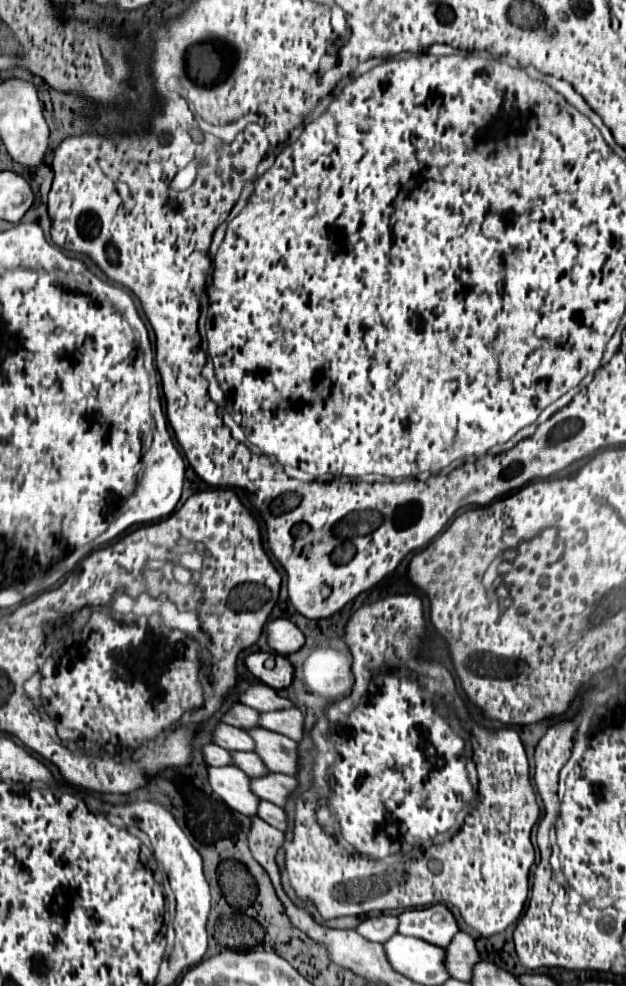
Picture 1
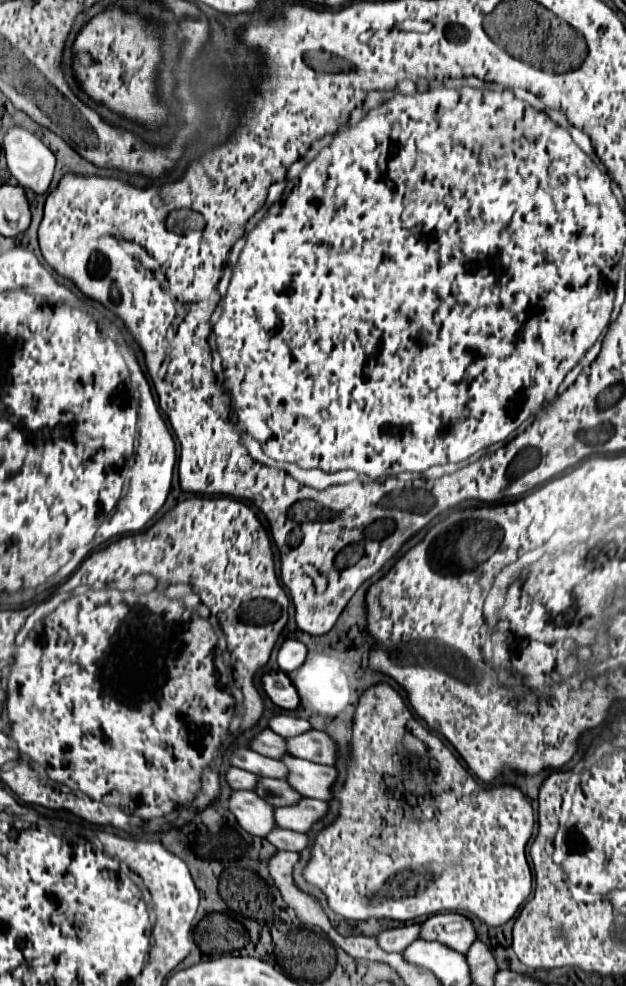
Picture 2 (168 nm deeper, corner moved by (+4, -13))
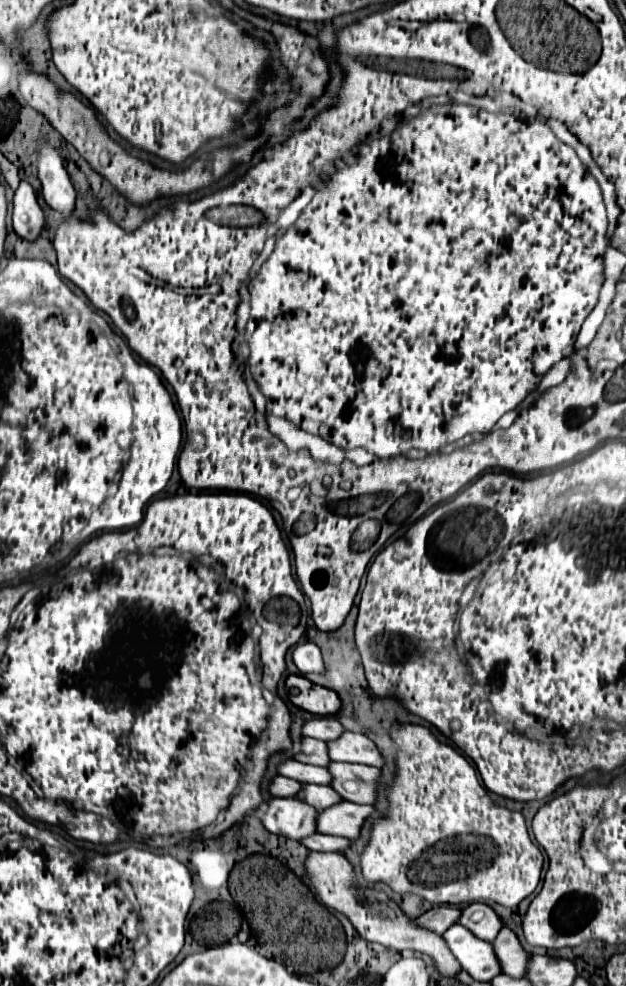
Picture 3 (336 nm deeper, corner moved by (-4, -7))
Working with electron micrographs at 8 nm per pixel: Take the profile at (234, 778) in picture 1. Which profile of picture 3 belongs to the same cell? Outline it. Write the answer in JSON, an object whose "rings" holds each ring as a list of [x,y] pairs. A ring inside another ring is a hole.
{"rings":[[[270,797],[262,805],[262,823],[270,833],[290,839],[302,839],[316,833],[316,809],[294,797]]]}

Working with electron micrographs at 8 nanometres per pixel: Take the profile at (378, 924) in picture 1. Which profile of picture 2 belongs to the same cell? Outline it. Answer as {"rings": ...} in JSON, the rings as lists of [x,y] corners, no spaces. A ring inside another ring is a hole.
{"rings":[[[422,923],[404,925],[398,929],[386,929],[378,933],[378,943],[384,951],[404,951],[410,943],[414,943],[420,937]]]}

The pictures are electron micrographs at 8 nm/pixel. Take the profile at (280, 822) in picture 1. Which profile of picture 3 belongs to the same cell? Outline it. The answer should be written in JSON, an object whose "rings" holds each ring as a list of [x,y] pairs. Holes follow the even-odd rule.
{"rings":[[[312,833],[310,837],[304,837],[300,843],[310,851],[340,851],[350,845],[348,839],[334,837],[334,835],[322,835],[322,833]]]}

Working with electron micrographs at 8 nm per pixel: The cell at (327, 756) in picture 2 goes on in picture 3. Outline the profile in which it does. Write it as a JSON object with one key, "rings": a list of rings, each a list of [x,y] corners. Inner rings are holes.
{"rings":[[[344,731],[338,739],[326,741],[328,757],[332,761],[346,761],[346,763],[364,763],[372,767],[382,767],[382,757],[376,745],[362,733]]]}

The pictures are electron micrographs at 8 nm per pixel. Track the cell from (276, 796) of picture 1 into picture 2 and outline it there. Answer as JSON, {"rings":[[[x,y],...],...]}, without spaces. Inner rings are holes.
{"rings":[[[304,797],[294,807],[278,807],[274,811],[276,823],[280,827],[292,829],[292,831],[298,831],[298,833],[310,833],[312,827],[326,817],[326,813],[328,813],[326,801],[308,799],[308,797]]]}

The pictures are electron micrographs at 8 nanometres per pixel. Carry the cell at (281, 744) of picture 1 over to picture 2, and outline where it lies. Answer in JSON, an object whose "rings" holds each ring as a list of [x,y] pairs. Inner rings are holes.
{"rings":[[[292,755],[282,757],[282,761],[290,769],[288,783],[296,791],[300,791],[304,797],[322,799],[322,801],[332,801],[334,799],[332,787],[334,787],[336,779],[338,779],[336,767],[318,765],[318,763],[298,759],[298,757],[292,757]]]}

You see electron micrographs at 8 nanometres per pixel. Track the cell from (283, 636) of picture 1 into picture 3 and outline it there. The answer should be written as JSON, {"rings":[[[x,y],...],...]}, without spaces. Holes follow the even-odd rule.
{"rings":[[[298,643],[294,647],[294,653],[292,653],[292,659],[294,659],[294,665],[300,669],[302,675],[306,673],[322,673],[324,671],[324,663],[322,663],[322,655],[320,655],[320,649],[316,643]]]}

